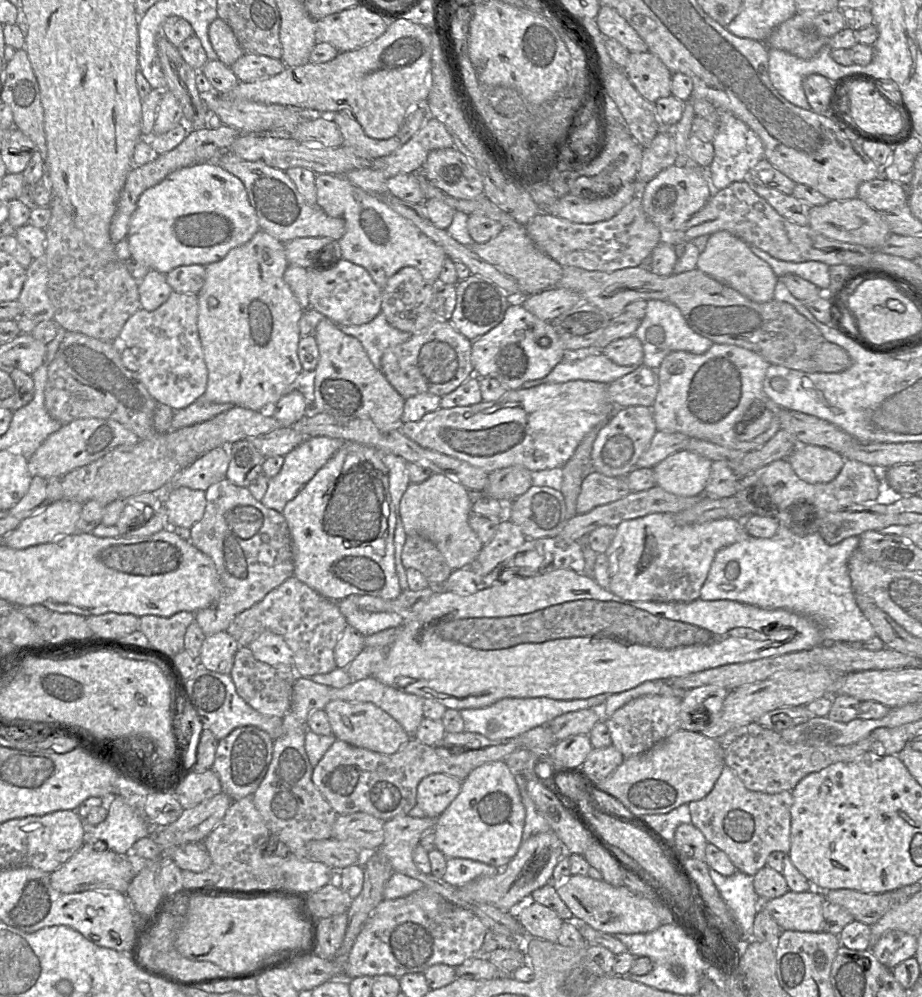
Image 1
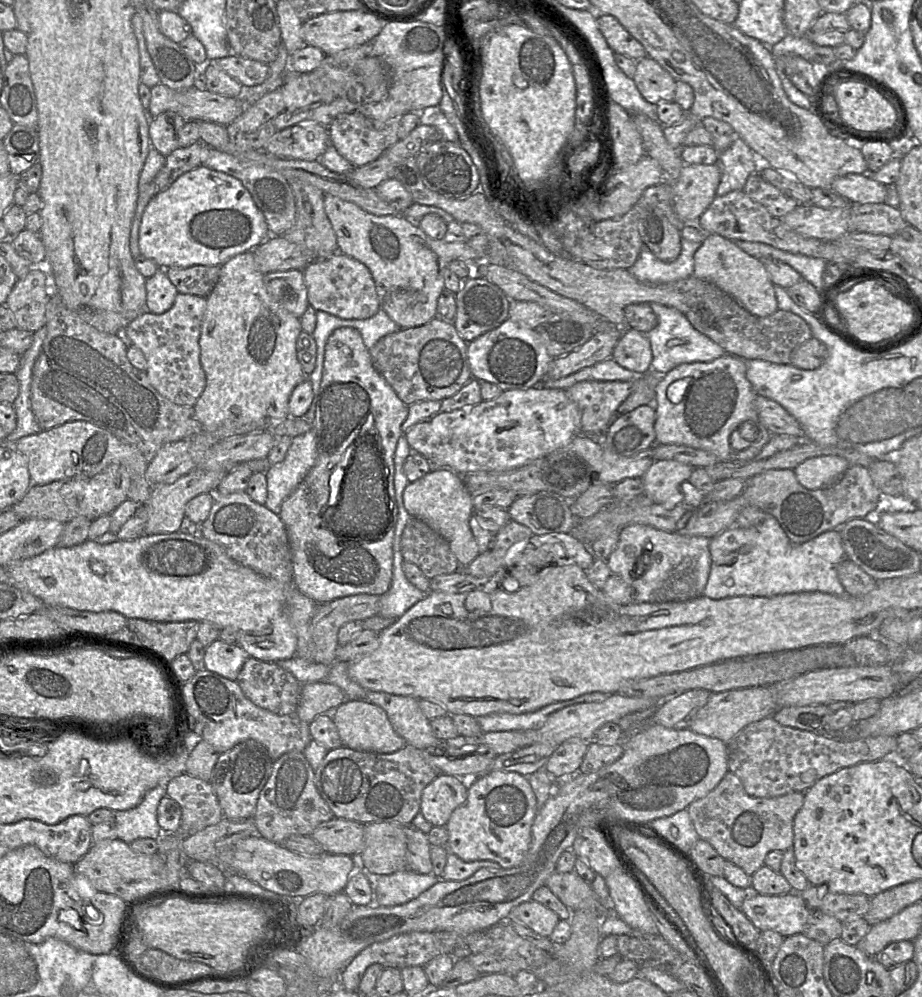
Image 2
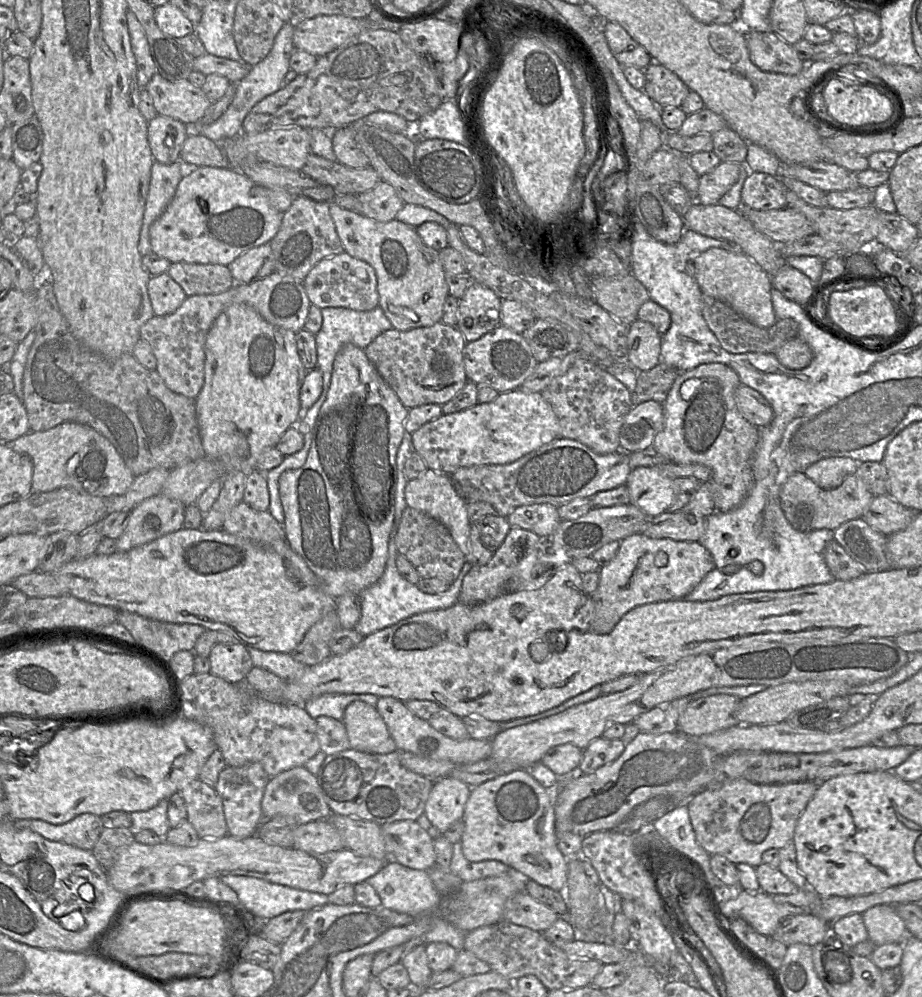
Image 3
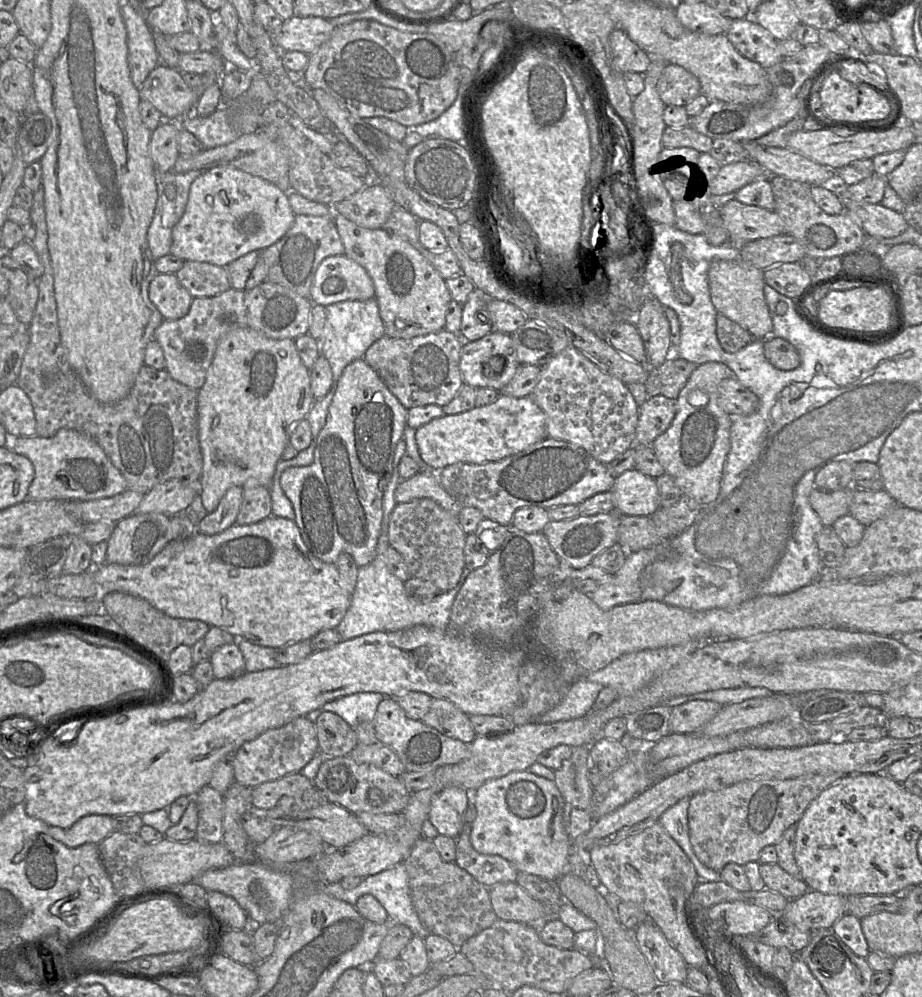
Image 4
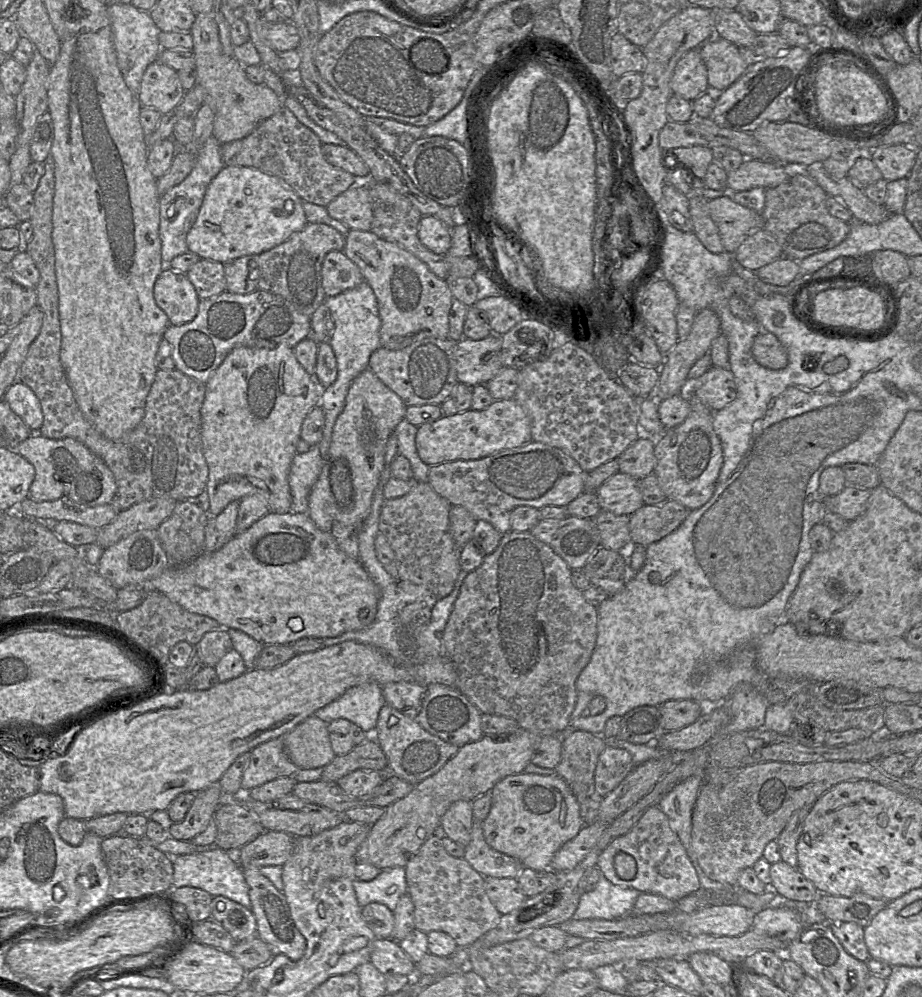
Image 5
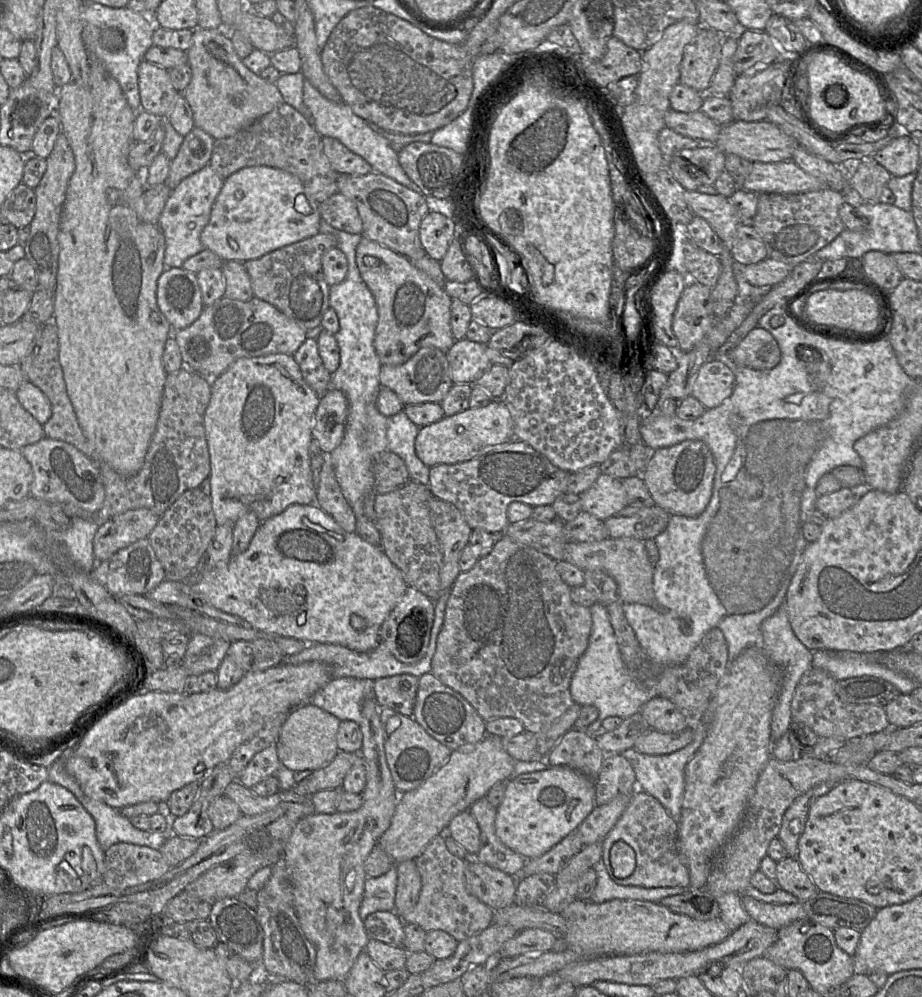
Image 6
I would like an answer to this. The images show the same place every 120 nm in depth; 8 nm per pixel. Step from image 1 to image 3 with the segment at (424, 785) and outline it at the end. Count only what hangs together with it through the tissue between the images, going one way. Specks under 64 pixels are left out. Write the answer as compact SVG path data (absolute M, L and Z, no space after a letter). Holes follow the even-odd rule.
M450 776L434 781L424 814L440 832L462 819L471 787Z

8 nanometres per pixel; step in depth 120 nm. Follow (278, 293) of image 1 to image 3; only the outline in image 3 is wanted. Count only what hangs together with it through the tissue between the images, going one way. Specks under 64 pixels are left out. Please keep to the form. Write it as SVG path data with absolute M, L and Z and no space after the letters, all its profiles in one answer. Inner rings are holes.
M245 304L226 307L207 333L204 345L204 384L195 399L196 421L205 456L224 465L224 476L234 471L247 476L256 471L259 455L275 448L284 432L297 420L299 413L307 411L301 409L300 389L308 371L299 358L295 335L291 330L271 325Z

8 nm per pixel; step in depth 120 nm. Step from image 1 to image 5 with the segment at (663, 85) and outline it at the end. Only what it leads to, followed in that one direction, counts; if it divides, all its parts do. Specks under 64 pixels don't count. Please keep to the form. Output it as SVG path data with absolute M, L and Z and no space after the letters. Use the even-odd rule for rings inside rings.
M699 48L689 50L677 63L670 87L673 94L693 101L708 90L708 73Z

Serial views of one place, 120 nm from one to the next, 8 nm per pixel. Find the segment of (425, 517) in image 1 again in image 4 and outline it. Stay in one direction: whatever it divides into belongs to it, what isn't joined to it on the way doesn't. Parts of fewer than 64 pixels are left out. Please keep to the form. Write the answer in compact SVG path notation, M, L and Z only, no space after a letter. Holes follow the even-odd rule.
M422 469L415 476L402 480L395 490L396 503L407 503L414 499L428 498L446 511L458 515L461 506L441 487L435 472Z

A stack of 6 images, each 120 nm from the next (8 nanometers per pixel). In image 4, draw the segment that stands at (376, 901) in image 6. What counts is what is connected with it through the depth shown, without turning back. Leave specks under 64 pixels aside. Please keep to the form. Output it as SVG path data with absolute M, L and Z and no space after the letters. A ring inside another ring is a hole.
M399 863L392 866L386 870L381 871L375 875L365 877L362 882L354 889L345 890L342 888L339 882L331 884L318 884L319 886L309 885L311 887L316 887L326 894L347 902L351 905L355 905L359 897L365 894L370 894L374 896L379 903L386 910L389 922L391 924L402 924L410 928L415 936L420 938L427 937L430 933L427 928L420 921L417 912L414 908L411 891L408 885L408 874L405 868L405 863Z

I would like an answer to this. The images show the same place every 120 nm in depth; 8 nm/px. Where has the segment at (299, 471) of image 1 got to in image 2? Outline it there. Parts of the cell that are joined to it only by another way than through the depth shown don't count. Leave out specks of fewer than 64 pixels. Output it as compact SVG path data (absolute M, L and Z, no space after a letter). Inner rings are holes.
M313 430L292 438L284 460L265 472L267 498L264 506L279 516L283 501L311 470L316 458L316 435Z

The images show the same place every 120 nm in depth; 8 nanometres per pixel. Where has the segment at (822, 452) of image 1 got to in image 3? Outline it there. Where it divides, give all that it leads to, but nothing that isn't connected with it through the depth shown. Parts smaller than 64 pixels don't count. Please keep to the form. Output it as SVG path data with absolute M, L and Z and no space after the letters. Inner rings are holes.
M830 457L811 464L803 473L820 488L833 489L840 486L849 475L855 474L858 464L858 462L849 457Z

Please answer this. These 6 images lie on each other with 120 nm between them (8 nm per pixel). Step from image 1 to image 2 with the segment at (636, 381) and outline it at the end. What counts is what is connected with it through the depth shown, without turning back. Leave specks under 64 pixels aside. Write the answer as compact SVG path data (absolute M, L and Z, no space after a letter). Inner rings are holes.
M585 380L566 389L581 411L580 432L602 436L618 406L629 396L634 381Z

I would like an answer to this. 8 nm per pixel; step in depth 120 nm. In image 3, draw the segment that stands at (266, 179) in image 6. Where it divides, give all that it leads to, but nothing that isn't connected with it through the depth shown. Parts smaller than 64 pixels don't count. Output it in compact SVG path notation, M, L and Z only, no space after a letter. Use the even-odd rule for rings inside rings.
M191 167L187 169L187 172L179 182L173 199L166 207L162 215L153 222L149 230L149 239L152 253L167 259L172 263L200 263L200 264L218 264L223 266L229 266L240 255L250 250L251 248L269 243L277 234L281 222L283 213L274 209L268 199L268 189L255 183L241 171L233 168L217 168L217 167Z

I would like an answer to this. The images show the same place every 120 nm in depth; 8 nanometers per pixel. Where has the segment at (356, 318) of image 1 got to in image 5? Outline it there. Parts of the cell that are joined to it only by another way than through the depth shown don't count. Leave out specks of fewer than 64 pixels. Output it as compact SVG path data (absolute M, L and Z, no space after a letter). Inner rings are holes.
M330 251L321 268L321 284L326 297L333 297L357 287L364 281L359 268L343 251Z

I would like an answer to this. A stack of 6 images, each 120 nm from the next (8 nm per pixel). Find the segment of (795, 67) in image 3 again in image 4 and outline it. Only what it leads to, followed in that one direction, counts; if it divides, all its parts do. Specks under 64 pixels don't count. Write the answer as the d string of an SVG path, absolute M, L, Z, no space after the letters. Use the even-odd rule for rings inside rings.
M752 16L732 20L726 35L740 54L763 68L772 67L783 59L779 41Z

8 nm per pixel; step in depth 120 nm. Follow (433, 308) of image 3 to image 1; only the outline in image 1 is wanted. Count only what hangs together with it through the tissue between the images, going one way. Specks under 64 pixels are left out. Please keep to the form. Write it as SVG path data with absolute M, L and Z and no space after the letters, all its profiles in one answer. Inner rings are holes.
M318 174L315 186L317 205L328 216L345 222L345 232L338 240L342 259L363 267L381 290L390 277L407 266L416 268L430 285L439 281L442 264L447 258L443 248L383 203L380 197L353 185L345 176ZM525 226L505 227L488 242L466 246L486 262L494 265L511 276L521 288L521 295L531 295L555 286L561 276L563 267L542 252L529 238Z

